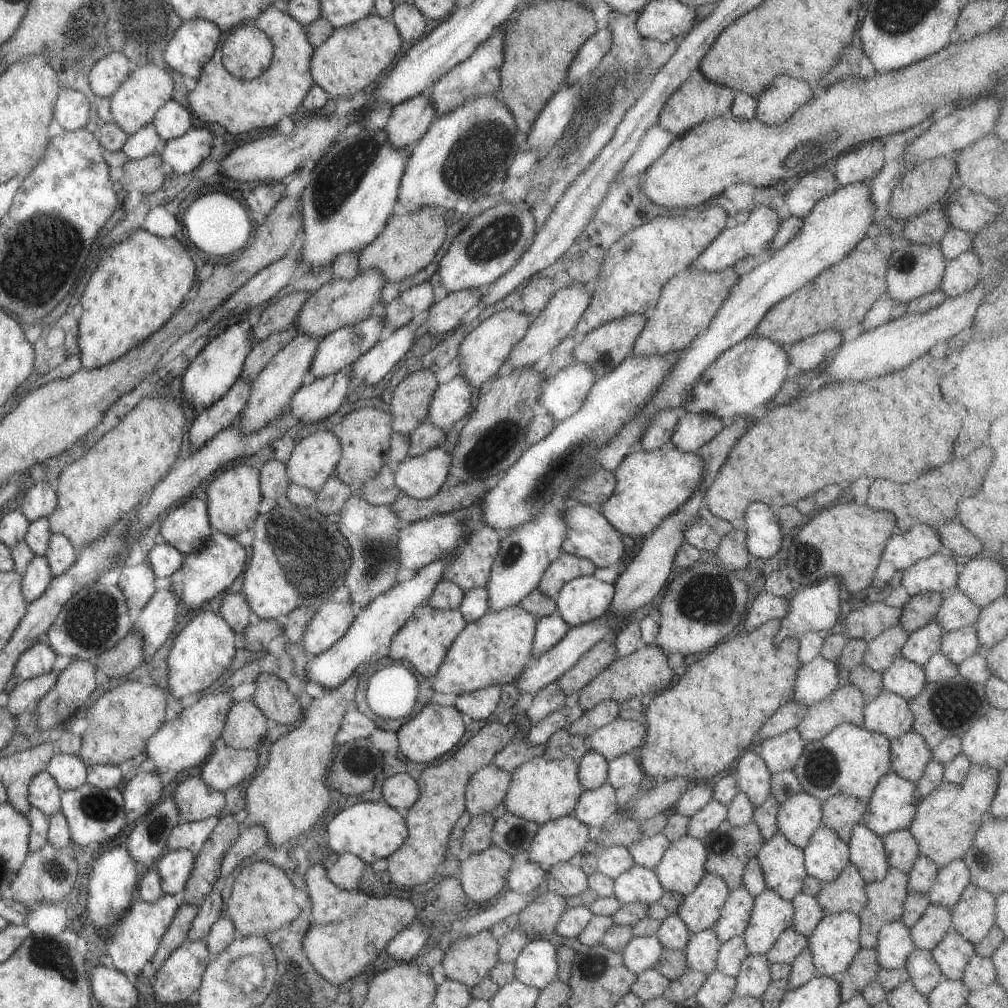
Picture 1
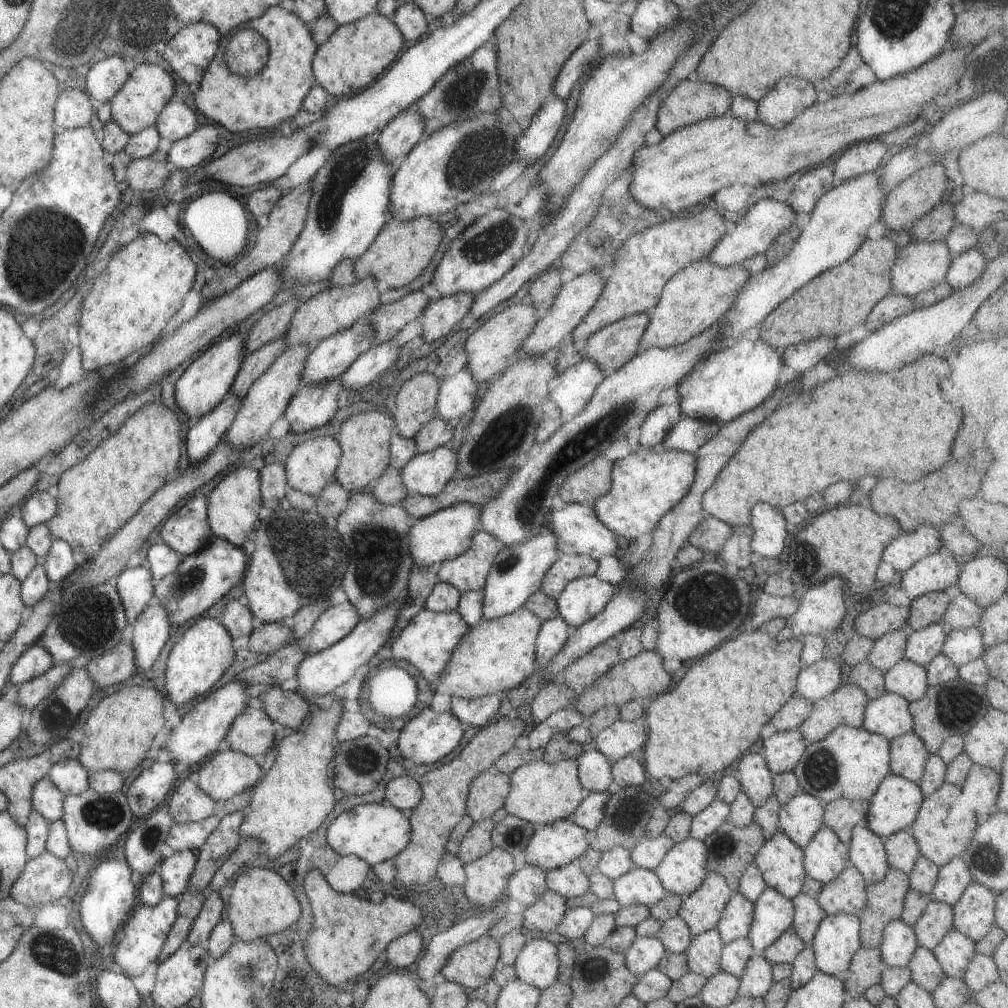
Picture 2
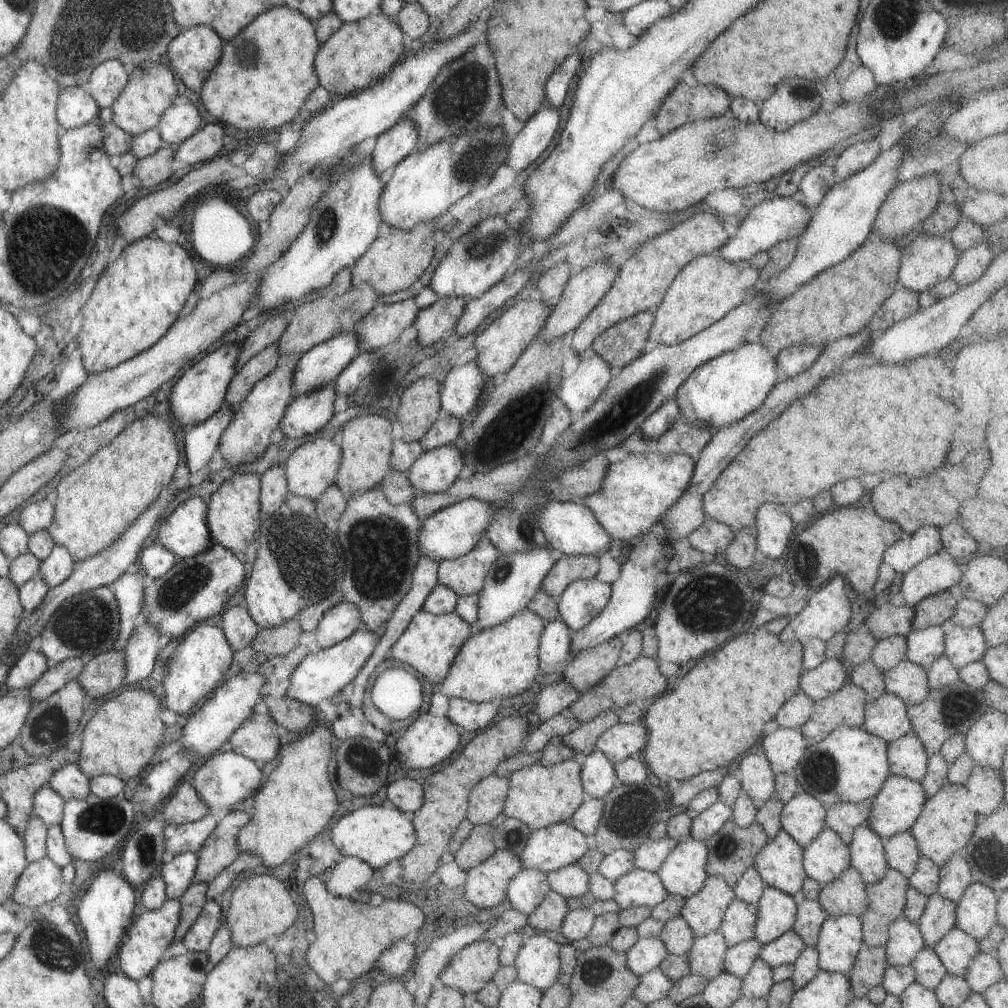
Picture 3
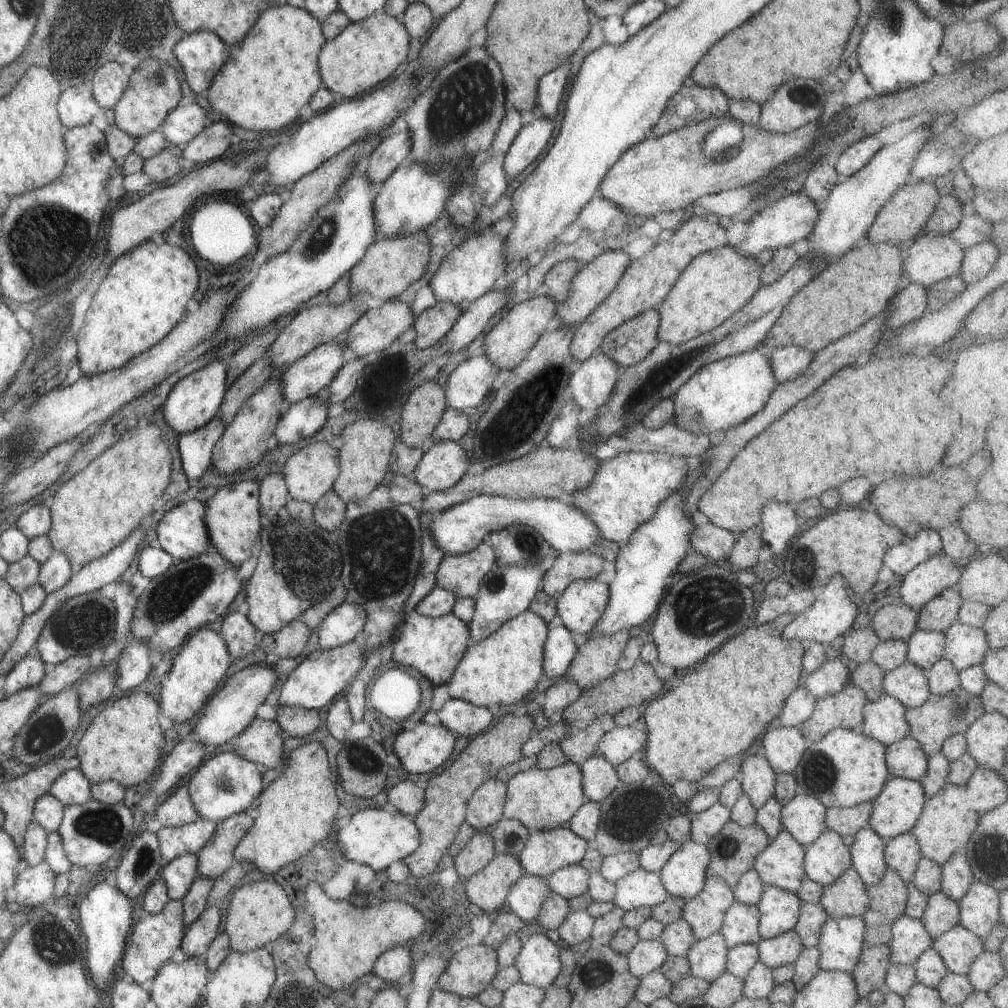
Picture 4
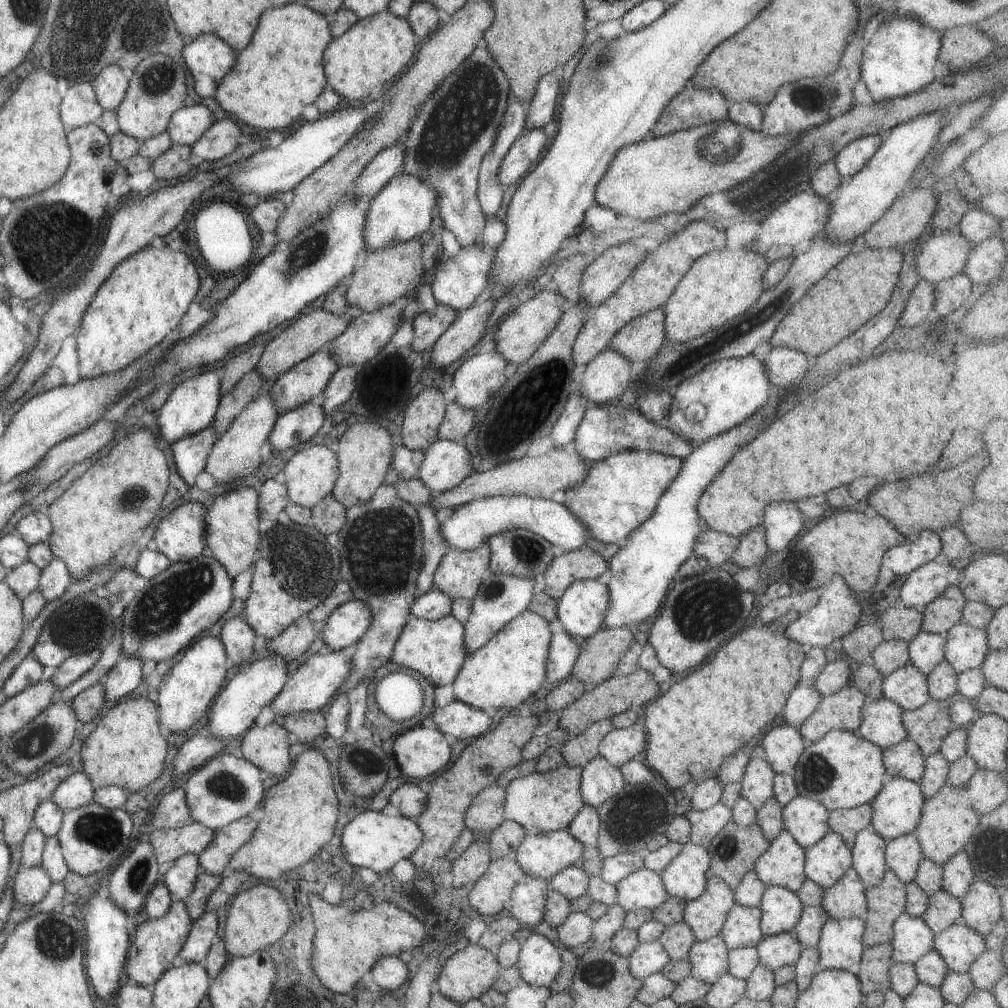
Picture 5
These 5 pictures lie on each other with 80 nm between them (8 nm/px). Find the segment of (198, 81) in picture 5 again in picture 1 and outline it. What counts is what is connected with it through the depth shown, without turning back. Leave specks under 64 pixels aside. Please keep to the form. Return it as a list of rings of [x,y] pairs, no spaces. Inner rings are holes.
[[[189,19],[175,29],[162,50],[164,64],[194,81],[217,48],[218,26],[203,19]]]

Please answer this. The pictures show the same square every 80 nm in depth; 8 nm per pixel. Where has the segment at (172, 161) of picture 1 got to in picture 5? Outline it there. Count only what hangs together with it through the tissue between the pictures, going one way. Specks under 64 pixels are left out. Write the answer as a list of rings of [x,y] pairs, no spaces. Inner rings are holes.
[[[231,119],[214,120],[213,124],[189,146],[190,156],[197,156],[205,165],[235,150],[239,128]]]

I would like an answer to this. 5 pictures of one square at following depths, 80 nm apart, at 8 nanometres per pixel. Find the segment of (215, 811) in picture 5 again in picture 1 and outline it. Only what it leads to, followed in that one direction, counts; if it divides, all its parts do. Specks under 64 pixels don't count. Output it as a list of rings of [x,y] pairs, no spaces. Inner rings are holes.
[[[230,746],[213,749],[197,768],[198,777],[210,788],[225,794],[233,786],[244,784],[257,768],[257,753]]]

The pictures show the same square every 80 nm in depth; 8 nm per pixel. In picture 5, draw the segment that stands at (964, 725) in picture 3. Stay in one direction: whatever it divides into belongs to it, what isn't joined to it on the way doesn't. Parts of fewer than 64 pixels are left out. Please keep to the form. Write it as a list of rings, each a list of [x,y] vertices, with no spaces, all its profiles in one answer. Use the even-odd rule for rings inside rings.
[[[930,698],[916,709],[902,711],[900,719],[906,732],[906,738],[911,739],[919,748],[923,758],[937,753],[940,742],[947,733],[957,728],[947,714],[947,706],[951,702],[936,701]]]

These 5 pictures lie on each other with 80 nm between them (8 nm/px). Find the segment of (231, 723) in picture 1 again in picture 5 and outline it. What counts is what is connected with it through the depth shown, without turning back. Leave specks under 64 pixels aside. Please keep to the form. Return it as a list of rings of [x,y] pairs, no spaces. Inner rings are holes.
[[[277,723],[249,727],[239,744],[239,754],[271,776],[283,776],[290,769],[293,758],[290,746],[297,738]]]

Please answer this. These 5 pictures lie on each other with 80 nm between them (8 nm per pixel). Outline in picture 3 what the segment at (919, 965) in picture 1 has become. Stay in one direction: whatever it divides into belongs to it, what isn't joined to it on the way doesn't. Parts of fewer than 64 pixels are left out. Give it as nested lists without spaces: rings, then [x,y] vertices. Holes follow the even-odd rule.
[[[931,946],[919,949],[910,962],[910,965],[914,970],[914,981],[931,990],[947,974]]]

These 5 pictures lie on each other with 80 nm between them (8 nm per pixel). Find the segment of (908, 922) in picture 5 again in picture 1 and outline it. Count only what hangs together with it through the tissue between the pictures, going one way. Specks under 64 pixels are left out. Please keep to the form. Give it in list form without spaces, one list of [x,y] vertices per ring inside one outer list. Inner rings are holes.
[[[897,920],[881,927],[874,949],[881,969],[896,969],[904,966],[914,944],[911,942],[908,928]]]

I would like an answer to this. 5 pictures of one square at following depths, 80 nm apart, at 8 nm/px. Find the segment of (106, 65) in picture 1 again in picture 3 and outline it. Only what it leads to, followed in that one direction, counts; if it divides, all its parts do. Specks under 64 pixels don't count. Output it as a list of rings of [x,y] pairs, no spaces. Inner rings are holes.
[[[109,59],[91,69],[85,89],[100,109],[110,108],[127,82],[128,73],[117,60]]]

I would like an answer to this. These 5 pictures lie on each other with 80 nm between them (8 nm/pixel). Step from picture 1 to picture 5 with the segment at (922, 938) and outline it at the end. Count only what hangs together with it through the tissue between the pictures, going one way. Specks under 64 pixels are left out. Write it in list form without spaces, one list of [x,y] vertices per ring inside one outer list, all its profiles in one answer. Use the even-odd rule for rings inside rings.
[[[945,891],[928,895],[928,905],[920,919],[933,934],[946,929],[960,918],[960,902]]]

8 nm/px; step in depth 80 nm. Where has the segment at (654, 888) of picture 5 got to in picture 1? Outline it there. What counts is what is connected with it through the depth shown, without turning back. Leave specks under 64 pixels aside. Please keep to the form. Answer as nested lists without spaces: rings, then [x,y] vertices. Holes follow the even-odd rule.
[[[633,865],[612,882],[612,897],[621,905],[653,904],[666,890],[659,884],[654,870]]]

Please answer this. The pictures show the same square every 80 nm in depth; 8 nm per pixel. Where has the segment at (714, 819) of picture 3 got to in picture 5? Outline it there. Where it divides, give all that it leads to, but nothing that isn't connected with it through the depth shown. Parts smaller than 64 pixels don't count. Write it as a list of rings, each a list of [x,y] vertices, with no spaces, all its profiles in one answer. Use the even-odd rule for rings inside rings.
[[[717,801],[703,810],[690,809],[682,814],[690,824],[688,842],[706,847],[709,841],[731,821],[731,811]]]

